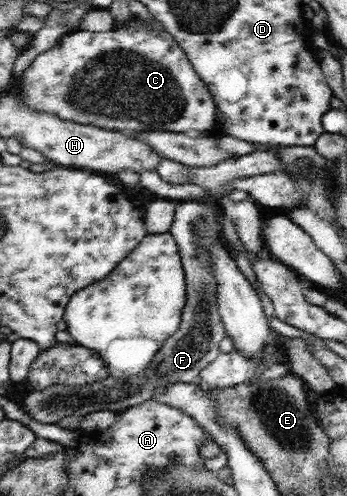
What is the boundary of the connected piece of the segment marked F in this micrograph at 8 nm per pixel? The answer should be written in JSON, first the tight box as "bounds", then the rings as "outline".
{"bounds":[18,201,226,425],"outline":[[[178,201],[175,220],[170,231],[174,233],[174,237],[178,241],[179,250],[182,253],[183,267],[186,269],[187,304],[183,309],[182,321],[177,332],[174,332],[163,343],[163,346],[157,351],[153,360],[151,360],[143,370],[139,370],[139,372],[135,372],[135,374],[127,374],[127,376],[115,376],[109,373],[109,376],[85,382],[85,384],[69,385],[59,383],[51,384],[51,386],[39,390],[33,389],[23,396],[21,403],[18,405],[18,407],[21,408],[21,413],[25,413],[25,415],[29,417],[29,421],[35,421],[43,425],[59,424],[63,418],[73,416],[73,414],[85,416],[92,412],[103,411],[120,413],[124,409],[157,398],[157,396],[169,386],[174,386],[174,384],[177,383],[189,384],[193,381],[198,381],[201,372],[220,355],[220,342],[226,334],[226,328],[222,323],[217,308],[215,277],[212,275],[211,261],[209,261],[208,258],[207,247],[204,246],[208,241],[213,240],[215,236],[220,234],[221,222],[221,215],[213,213],[213,207],[207,204],[203,206],[201,203]]]}

